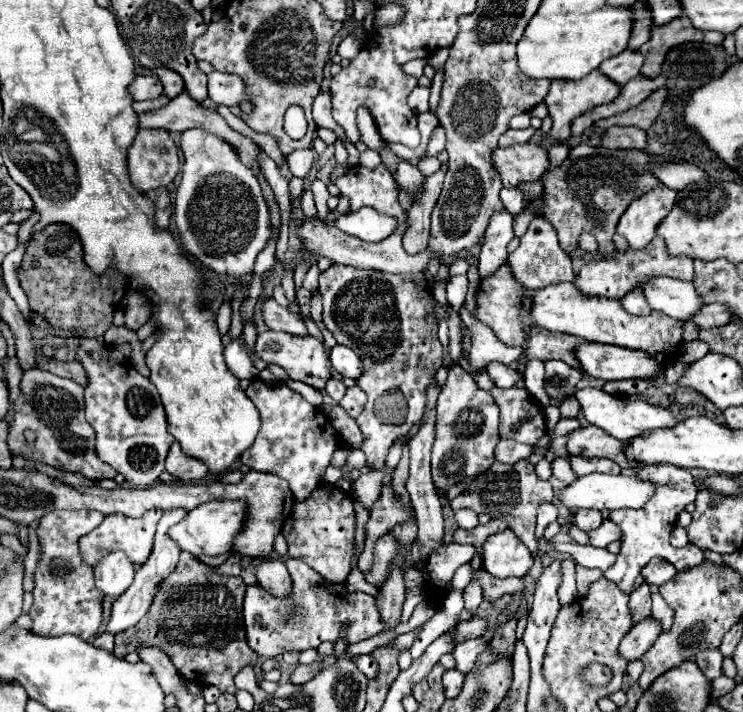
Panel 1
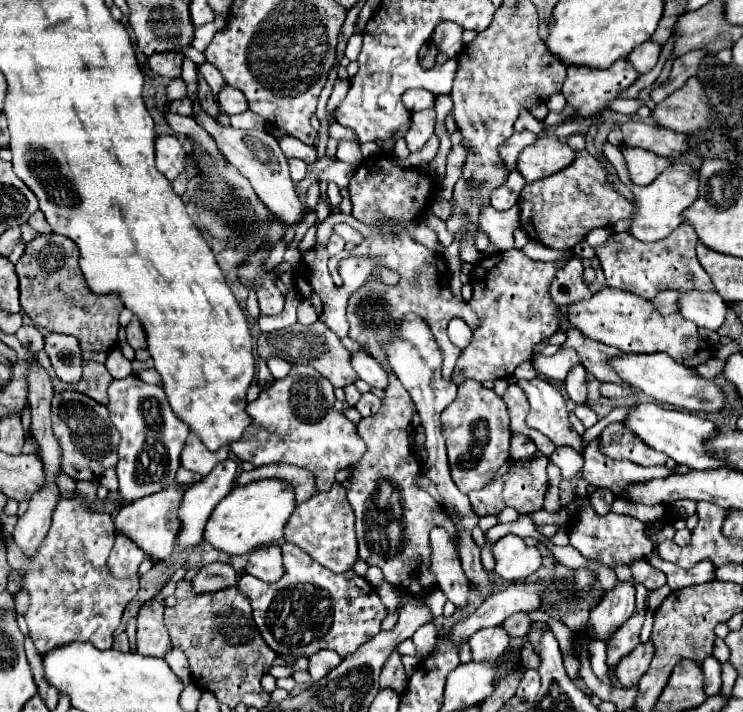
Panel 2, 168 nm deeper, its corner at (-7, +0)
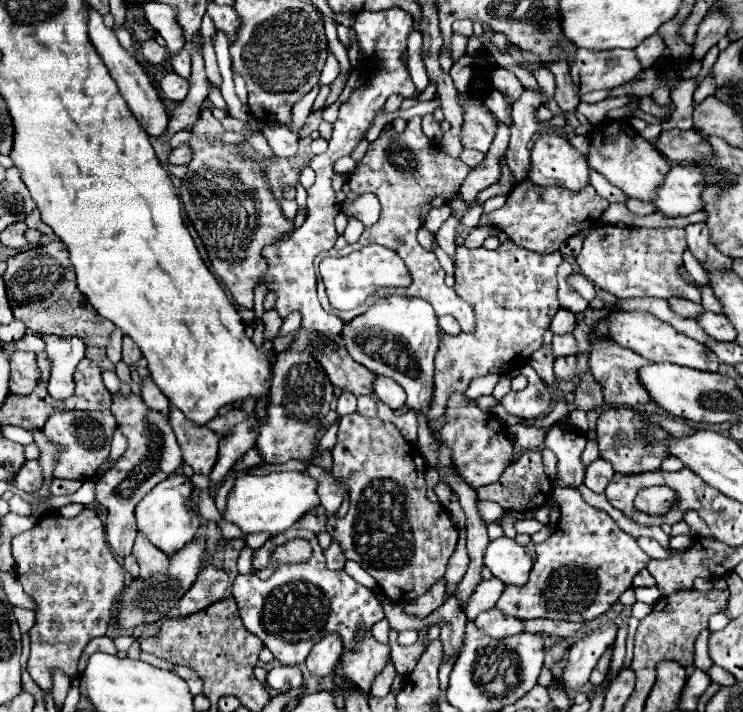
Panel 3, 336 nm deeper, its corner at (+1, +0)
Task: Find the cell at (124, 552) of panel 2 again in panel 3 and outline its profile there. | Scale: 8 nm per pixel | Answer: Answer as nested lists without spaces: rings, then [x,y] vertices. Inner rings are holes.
[[[122,394],[114,396],[112,400],[112,414],[118,420],[118,428],[128,438],[128,450],[124,456],[108,470],[98,482],[96,482],[96,502],[108,510],[106,516],[106,536],[110,548],[118,556],[128,556],[136,538],[136,518],[134,508],[136,504],[162,480],[166,480],[170,474],[178,470],[182,464],[180,446],[176,442],[176,436],[172,432],[172,426],[168,418],[164,418],[158,412],[148,410],[142,398],[130,394],[130,398],[124,398]]]

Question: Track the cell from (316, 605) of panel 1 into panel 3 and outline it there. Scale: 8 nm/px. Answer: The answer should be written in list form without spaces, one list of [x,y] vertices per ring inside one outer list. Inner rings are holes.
[[[288,528],[288,532],[280,532],[272,536],[262,548],[258,550],[254,558],[254,566],[266,566],[270,560],[270,554],[274,552],[276,546],[292,540],[292,538],[304,538],[312,544],[314,556],[310,562],[304,564],[290,564],[290,566],[280,566],[270,580],[260,580],[256,574],[246,574],[238,576],[234,582],[234,592],[232,596],[238,602],[240,618],[244,626],[256,634],[264,646],[274,654],[274,658],[282,664],[302,664],[306,656],[310,654],[312,646],[326,634],[338,634],[344,640],[344,652],[342,652],[342,662],[346,676],[356,680],[356,684],[368,694],[374,678],[384,670],[384,666],[392,660],[390,656],[390,646],[376,642],[372,636],[368,636],[368,628],[372,628],[378,620],[384,618],[384,610],[380,602],[376,600],[374,592],[360,586],[352,576],[348,576],[344,570],[328,570],[324,564],[324,552],[318,544],[318,538],[314,532],[302,530],[302,528]],[[362,626],[366,630],[366,638],[362,644],[356,644],[356,630]]]

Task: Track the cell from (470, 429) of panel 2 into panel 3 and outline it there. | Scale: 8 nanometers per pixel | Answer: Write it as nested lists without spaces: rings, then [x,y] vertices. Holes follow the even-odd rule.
[[[458,392],[450,398],[448,418],[450,420],[442,426],[440,434],[442,434],[444,444],[454,450],[454,464],[460,476],[472,488],[480,488],[480,486],[496,482],[502,476],[504,468],[508,468],[508,464],[514,458],[512,442],[506,438],[500,422],[496,422],[494,414],[482,412],[476,406],[476,402],[468,402],[466,396]]]

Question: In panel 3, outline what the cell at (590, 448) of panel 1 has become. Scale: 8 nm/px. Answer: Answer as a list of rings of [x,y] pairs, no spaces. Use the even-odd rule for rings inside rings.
[[[618,406],[602,412],[598,418],[596,434],[600,444],[600,456],[612,462],[614,472],[620,474],[654,472],[660,470],[662,460],[668,458],[668,448],[664,448],[664,440],[668,440],[668,434],[654,422],[646,424],[642,416],[628,406]]]

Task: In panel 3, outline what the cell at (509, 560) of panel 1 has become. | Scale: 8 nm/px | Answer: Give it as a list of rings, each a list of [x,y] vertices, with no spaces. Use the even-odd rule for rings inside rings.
[[[506,536],[488,544],[484,564],[504,584],[514,586],[524,586],[532,570],[532,558],[526,554],[524,546],[516,544],[516,540]]]

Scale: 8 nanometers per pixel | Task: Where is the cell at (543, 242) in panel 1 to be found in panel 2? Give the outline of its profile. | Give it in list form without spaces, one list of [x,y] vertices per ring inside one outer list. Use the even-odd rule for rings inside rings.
[[[570,258],[554,276],[550,296],[558,306],[568,306],[576,300],[588,298],[590,290],[584,282],[584,266],[580,258]]]

